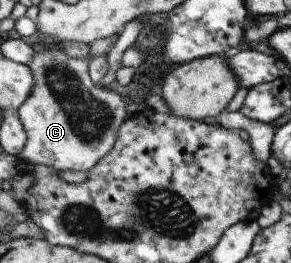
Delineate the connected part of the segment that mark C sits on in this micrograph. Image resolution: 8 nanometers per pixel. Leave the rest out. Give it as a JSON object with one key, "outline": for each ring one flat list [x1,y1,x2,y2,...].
{"outline":[[122,33,96,40,90,45,88,58,74,58,65,51,62,45,51,45,50,48,43,48,39,45,40,49,32,54,28,66,34,72,36,84,22,108,18,110,19,120,27,135,26,148,18,156,22,166,44,164,50,168,56,168,58,172,80,170,80,172,88,174,114,148,120,128,130,116,126,111,126,102,118,92,113,92,94,83,94,80,90,78,90,72,88,72,88,64,93,58,110,52,110,49,118,44,120,36]]}

